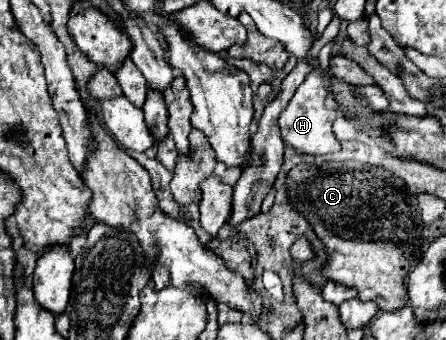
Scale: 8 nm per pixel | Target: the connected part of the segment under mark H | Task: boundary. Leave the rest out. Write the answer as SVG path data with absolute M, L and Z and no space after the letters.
M333 41L327 43L320 50L318 55L319 69L313 70L307 75L307 79L295 91L289 105L285 107L285 111L279 117L281 139L305 155L331 155L331 153L337 153L341 149L341 143L335 139L335 135L331 131L331 125L333 125L333 119L337 117L337 111L329 109L325 103L329 91L325 91L325 79L322 73L329 67L332 46Z

